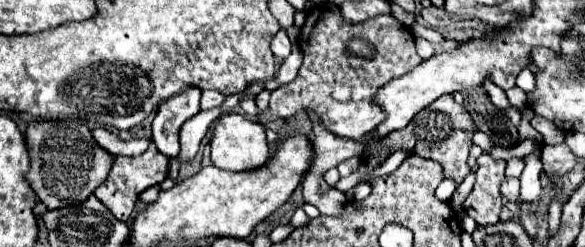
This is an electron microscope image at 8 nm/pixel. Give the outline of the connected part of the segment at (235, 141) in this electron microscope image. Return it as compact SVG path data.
M224 113L216 119L212 137L210 137L210 147L212 147L212 163L218 169L228 169L228 171L258 169L270 157L264 127L238 113Z

